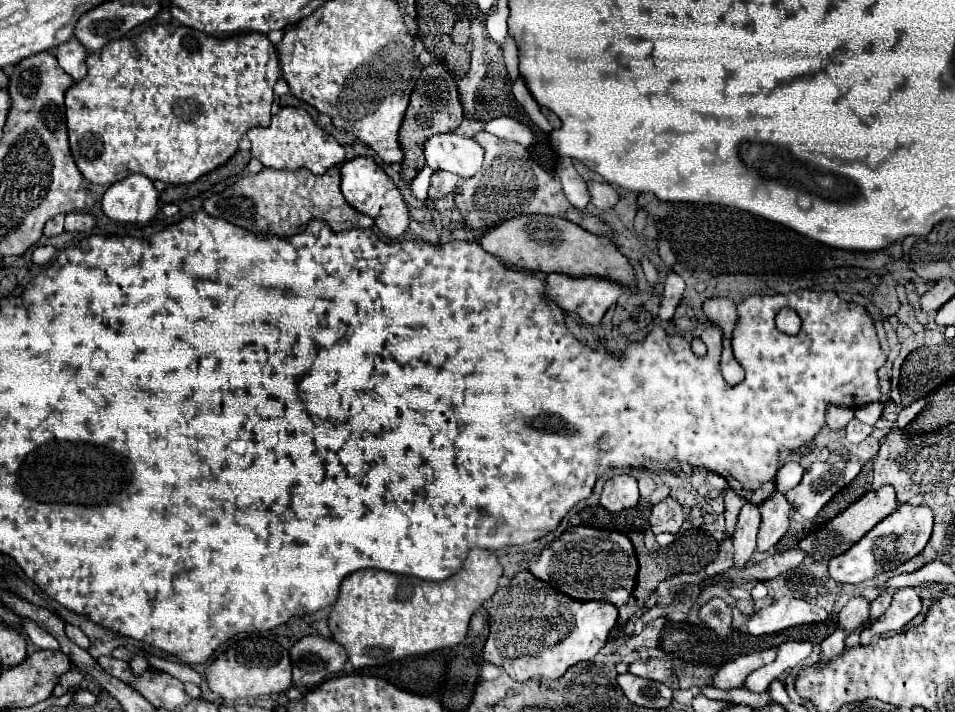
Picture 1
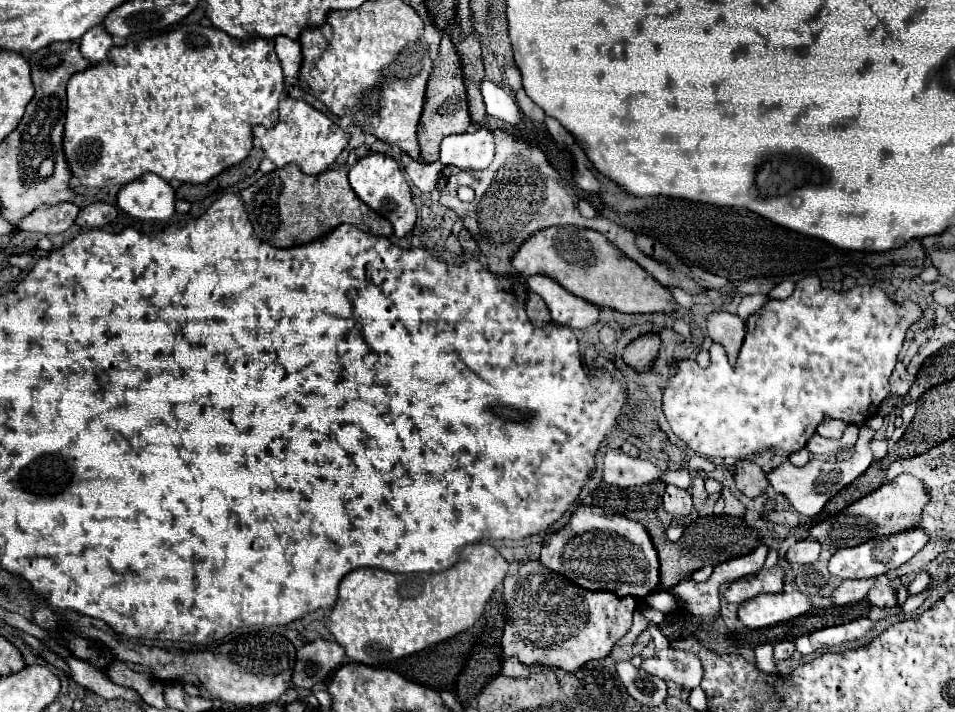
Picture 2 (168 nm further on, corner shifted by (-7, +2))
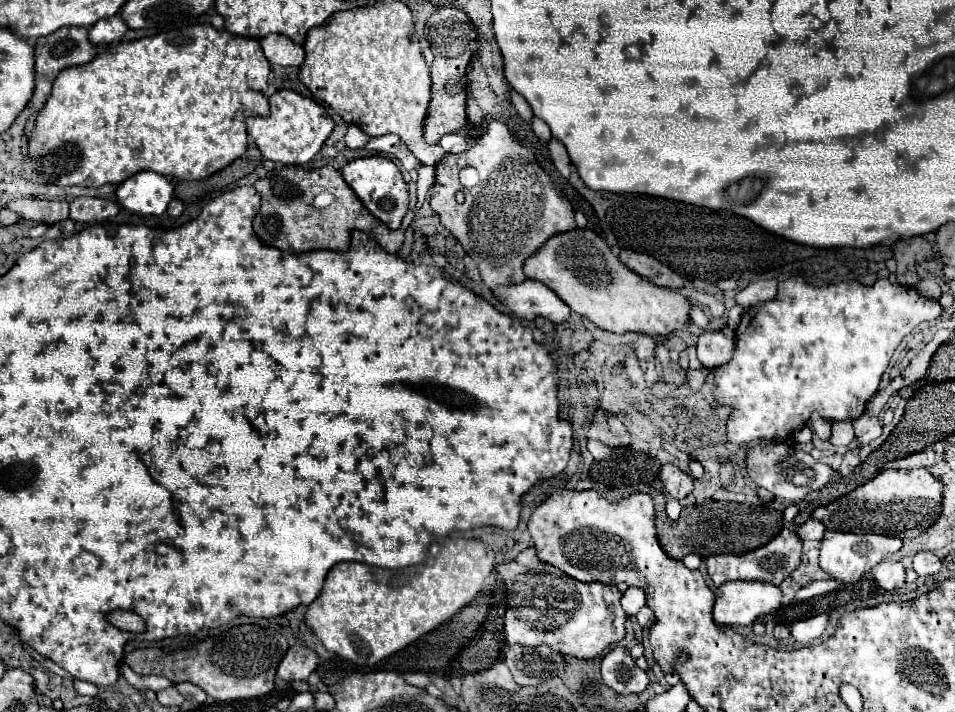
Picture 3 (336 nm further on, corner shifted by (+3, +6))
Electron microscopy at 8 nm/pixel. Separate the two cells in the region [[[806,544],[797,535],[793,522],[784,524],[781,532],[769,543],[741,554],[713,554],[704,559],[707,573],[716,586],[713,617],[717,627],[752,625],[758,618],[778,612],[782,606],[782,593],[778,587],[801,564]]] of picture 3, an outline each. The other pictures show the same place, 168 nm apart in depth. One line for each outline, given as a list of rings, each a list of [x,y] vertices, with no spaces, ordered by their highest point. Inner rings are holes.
[[[789,522],[784,524],[783,529],[774,539],[758,549],[741,554],[706,555],[702,559],[716,587],[721,583],[735,580],[761,581],[779,586],[800,566],[805,547],[806,544],[797,535],[794,523]]]
[[[735,580],[721,583],[716,588],[713,617],[717,627],[720,628],[752,625],[758,618],[764,618],[767,614],[778,612],[782,606],[781,589],[778,585],[772,585],[771,583]]]

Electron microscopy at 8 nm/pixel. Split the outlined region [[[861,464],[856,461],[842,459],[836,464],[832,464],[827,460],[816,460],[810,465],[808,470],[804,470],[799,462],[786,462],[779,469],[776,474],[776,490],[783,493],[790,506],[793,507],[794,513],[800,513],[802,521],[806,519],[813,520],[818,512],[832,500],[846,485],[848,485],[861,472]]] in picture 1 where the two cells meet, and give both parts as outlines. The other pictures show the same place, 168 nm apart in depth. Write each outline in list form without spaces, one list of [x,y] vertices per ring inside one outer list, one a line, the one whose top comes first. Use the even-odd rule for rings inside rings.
[[[842,459],[836,464],[816,460],[804,472],[802,480],[783,493],[794,513],[800,513],[802,521],[813,520],[818,512],[861,472],[861,464]]]
[[[786,462],[779,469],[776,474],[776,490],[780,493],[786,493],[786,491],[792,489],[802,480],[805,470],[800,466],[799,462]]]

